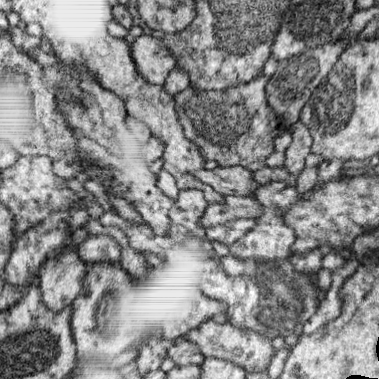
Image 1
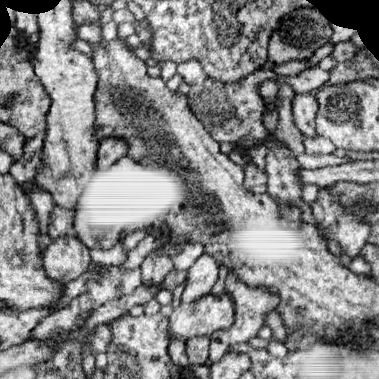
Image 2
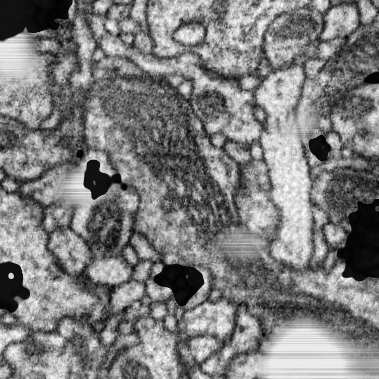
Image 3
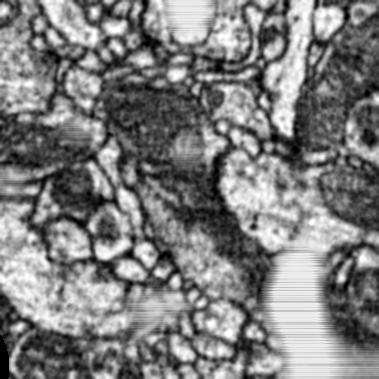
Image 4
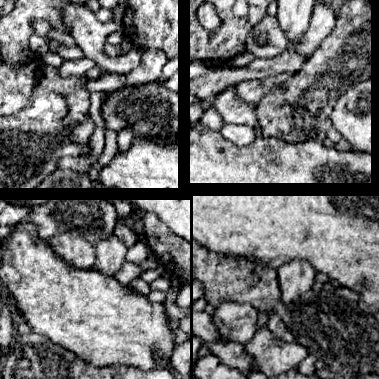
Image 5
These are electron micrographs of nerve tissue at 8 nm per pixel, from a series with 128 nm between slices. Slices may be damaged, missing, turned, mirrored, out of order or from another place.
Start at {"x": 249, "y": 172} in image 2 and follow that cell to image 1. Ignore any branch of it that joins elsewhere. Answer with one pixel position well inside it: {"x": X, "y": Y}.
{"x": 237, "y": 207}

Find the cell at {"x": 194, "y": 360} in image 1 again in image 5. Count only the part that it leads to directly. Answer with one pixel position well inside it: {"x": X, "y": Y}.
{"x": 233, "y": 355}

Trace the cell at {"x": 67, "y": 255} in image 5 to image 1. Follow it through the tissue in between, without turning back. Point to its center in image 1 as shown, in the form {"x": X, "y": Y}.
{"x": 61, "y": 280}

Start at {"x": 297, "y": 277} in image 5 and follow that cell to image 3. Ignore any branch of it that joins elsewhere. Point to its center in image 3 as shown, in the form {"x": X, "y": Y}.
{"x": 290, "y": 175}

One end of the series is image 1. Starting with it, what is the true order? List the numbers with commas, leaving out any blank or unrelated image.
1, 2, 3, 4, 5

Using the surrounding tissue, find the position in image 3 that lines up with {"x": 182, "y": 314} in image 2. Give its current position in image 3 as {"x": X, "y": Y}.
{"x": 184, "y": 313}

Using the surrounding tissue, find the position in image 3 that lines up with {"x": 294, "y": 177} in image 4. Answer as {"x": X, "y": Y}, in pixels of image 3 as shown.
{"x": 290, "y": 174}

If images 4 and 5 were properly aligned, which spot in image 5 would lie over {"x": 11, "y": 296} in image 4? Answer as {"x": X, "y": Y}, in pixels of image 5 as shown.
{"x": 10, "y": 306}

